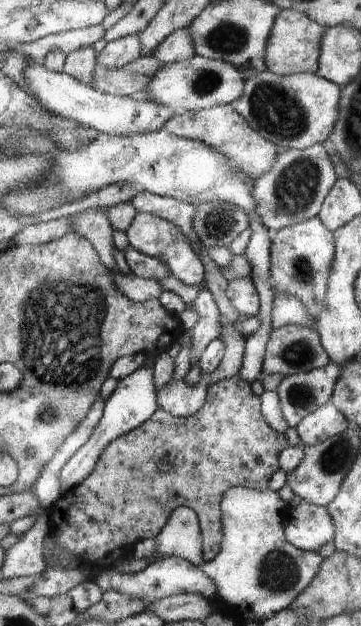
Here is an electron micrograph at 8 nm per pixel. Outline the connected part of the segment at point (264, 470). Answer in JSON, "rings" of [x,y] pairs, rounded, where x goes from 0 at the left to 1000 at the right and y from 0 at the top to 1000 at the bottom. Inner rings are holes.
{"rings":[[[665,601],[596,610],[579,620],[565,652],[560,652],[554,658],[537,661],[537,665],[493,668],[440,649],[438,655],[421,663],[421,668],[413,668],[393,681],[374,684],[366,693],[355,693],[355,696],[338,695],[327,701],[327,708],[305,709],[305,712],[294,716],[294,720],[280,725],[277,735],[269,738],[258,764],[249,770],[213,776],[199,786],[188,786],[166,808],[139,815],[144,819],[141,848],[125,859],[125,895],[133,899],[150,899],[163,895],[163,880],[191,882],[216,896],[227,898],[222,904],[238,907],[260,925],[283,911],[316,906],[321,898],[327,898],[324,891],[338,893],[360,887],[377,867],[404,861],[435,859],[440,853],[452,850],[454,842],[465,837],[476,819],[482,819],[488,813],[499,810],[526,810],[551,827],[565,895],[571,898],[593,896],[596,891],[607,888],[607,882],[618,877],[615,872],[623,856],[618,851],[615,802],[629,789],[629,783],[651,781],[654,778],[687,778],[690,781],[709,781],[717,784],[748,783],[745,773],[756,757],[770,756],[778,749],[773,736],[776,724],[784,724],[787,719],[806,712],[789,693],[776,693],[776,688],[762,688],[748,677],[742,677],[723,655],[723,634],[704,629],[704,623],[698,623],[693,612],[684,607],[673,607]],[[449,736],[463,741],[460,752],[449,752],[440,748]]]}

